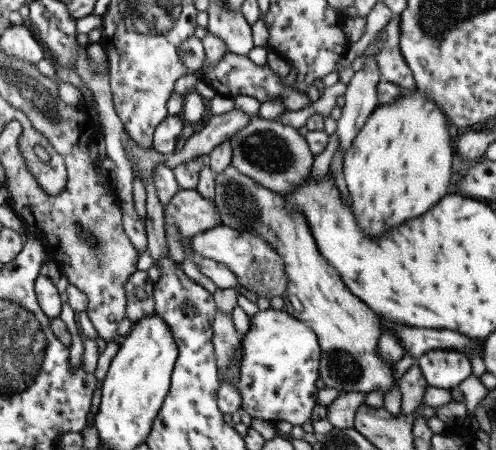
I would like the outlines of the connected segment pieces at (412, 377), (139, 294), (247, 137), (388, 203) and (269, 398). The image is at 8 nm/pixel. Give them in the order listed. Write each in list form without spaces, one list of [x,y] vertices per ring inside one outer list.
[[[415,360],[396,384],[401,393],[401,416],[411,416],[421,406],[423,393],[429,389],[417,363]]]
[[[135,270],[127,277],[124,284],[125,317],[130,321],[135,322],[154,313],[153,287],[154,283],[145,271]]]
[[[250,118],[250,121],[227,141],[230,142],[232,155],[230,163],[239,173],[253,179],[257,184],[281,194],[293,192],[296,186],[303,184],[311,170],[315,155],[308,149],[306,140],[299,131],[280,121]]]
[[[416,88],[402,89],[402,94],[391,104],[375,107],[364,125],[357,131],[353,142],[342,154],[343,182],[348,192],[349,207],[355,222],[367,236],[383,236],[391,226],[399,226],[409,218],[421,216],[437,200],[450,193],[451,146],[449,125],[443,111]]]
[[[268,307],[258,310],[249,318],[249,327],[240,338],[240,361],[238,362],[238,393],[240,408],[253,419],[270,422],[276,426],[285,421],[295,426],[308,426],[312,408],[317,402],[317,387],[320,347],[316,334],[304,322],[289,316],[284,310]]]

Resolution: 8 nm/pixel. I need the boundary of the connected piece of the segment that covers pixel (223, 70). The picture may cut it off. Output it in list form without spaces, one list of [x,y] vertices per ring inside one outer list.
[[[229,51],[221,56],[221,60],[211,70],[207,70],[203,74],[203,82],[217,95],[233,98],[238,94],[246,94],[256,98],[260,104],[271,99],[277,99],[286,106],[286,110],[301,110],[301,108],[307,108],[311,102],[305,92],[301,93],[291,88],[290,85],[281,85],[281,82],[285,81],[269,70],[267,64],[255,65],[246,56],[237,56]]]

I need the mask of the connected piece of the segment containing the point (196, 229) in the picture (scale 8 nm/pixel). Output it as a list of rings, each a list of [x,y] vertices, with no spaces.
[[[179,189],[167,202],[167,206],[162,206],[164,218],[164,237],[168,246],[169,258],[174,262],[176,267],[180,267],[184,259],[184,252],[180,245],[180,240],[185,237],[192,237],[194,234],[203,232],[204,230],[213,228],[220,224],[219,215],[217,215],[217,207],[215,200],[207,201],[201,198],[200,194],[193,190]]]

